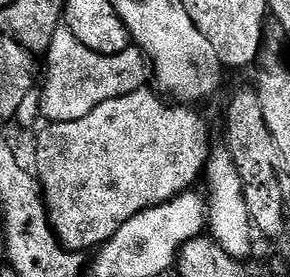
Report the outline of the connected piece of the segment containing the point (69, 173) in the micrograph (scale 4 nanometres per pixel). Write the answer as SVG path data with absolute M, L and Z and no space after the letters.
M145 86L125 96L110 98L110 102L102 102L102 106L90 110L90 114L86 114L86 118L44 126L40 132L40 137L36 140L36 168L34 167L34 172L39 179L40 188L44 192L44 206L48 209L48 223L51 224L52 231L55 232L60 243L68 251L84 254L87 253L87 248L99 249L100 245L105 244L111 236L118 234L118 230L122 230L122 226L126 226L126 222L130 222L130 218L134 218L134 214L145 212L147 208L156 208L168 200L173 200L183 192L189 191L195 185L192 183L199 176L201 179L210 155L208 128L204 125L203 118L192 108L195 107L185 106L180 102L169 102L159 91Z

